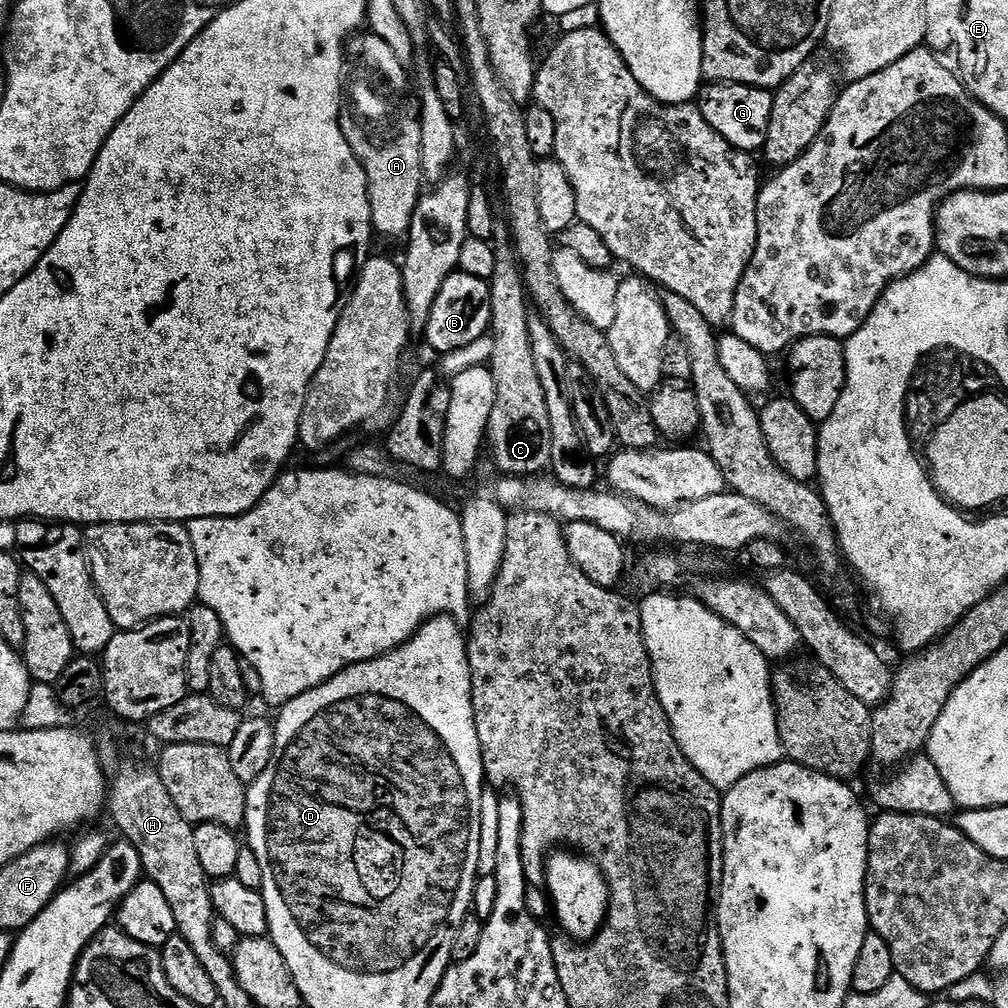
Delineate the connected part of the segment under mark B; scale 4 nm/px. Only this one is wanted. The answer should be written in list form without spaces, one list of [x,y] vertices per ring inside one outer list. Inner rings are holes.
[[[457,270],[450,274],[450,278],[446,278],[446,282],[442,282],[442,290],[438,290],[438,298],[434,298],[434,307],[430,310],[430,318],[423,325],[422,332],[437,354],[445,354],[470,346],[470,342],[489,335],[491,326],[488,281]]]

